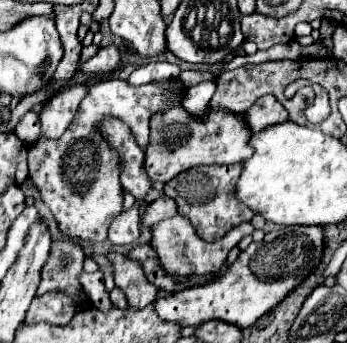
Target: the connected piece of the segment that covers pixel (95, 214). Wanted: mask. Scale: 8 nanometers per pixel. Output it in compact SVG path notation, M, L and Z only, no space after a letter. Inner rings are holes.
M117 78L97 82L81 100L75 120L61 138L39 138L39 142L29 148L29 178L37 186L41 200L51 208L59 232L65 238L103 242L107 240L111 220L123 210L123 188L119 182L117 154L109 150L109 144L97 132L97 122L103 118L103 114L121 118L125 124L129 124L137 144L145 148L149 140L149 116L169 106L181 104L181 98L169 100L163 96L167 86L169 84L165 82L131 86L129 82Z

